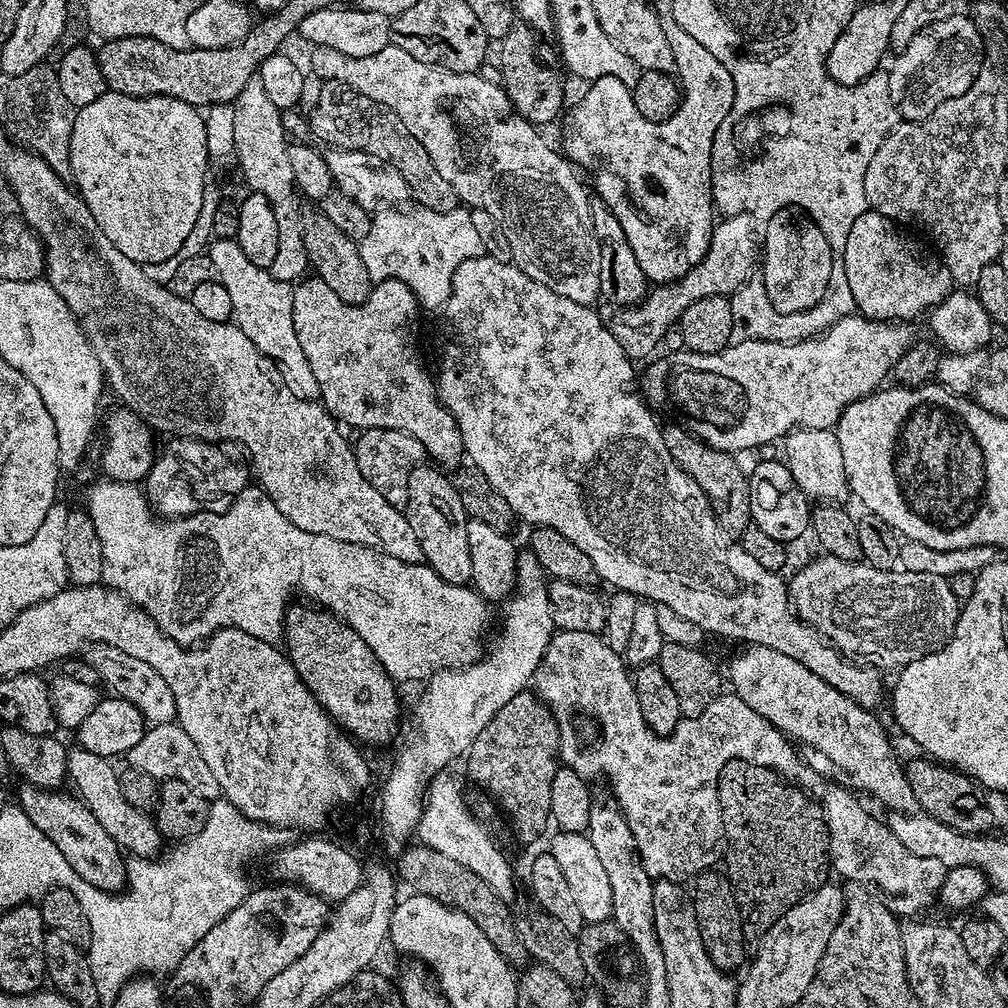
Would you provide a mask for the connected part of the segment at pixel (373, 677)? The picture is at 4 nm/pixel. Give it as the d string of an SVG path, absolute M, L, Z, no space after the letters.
M308 602L299 603L293 603L284 614L282 644L286 649L288 661L294 666L294 670L298 670L302 682L312 692L313 698L349 737L357 741L362 740L366 744L390 743L400 728L400 700L396 697L397 681L389 676L374 650L370 650L370 646L366 646L366 642L358 638L358 634L349 624L344 624L337 616L319 606L313 606Z

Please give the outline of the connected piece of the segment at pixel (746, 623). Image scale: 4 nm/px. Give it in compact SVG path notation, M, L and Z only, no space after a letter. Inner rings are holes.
M491 254L462 260L454 270L452 289L442 309L444 341L440 344L440 373L435 373L434 383L443 411L454 418L462 434L464 451L471 467L482 470L482 474L490 478L490 486L494 486L494 490L498 490L498 494L506 498L506 502L519 519L521 516L522 519L529 520L529 525L553 528L558 530L558 534L562 534L562 538L570 538L570 542L574 542L574 546L578 546L578 550L583 550L586 558L594 562L597 577L601 581L604 579L606 583L613 584L613 589L634 594L644 602L670 606L670 610L682 614L682 618L690 618L690 622L697 624L709 637L725 636L728 640L745 640L743 643L748 646L761 644L770 650L778 650L778 654L786 654L802 662L806 670L818 674L818 678L834 686L834 690L857 700L863 708L875 709L875 704L886 696L886 684L884 688L883 682L880 681L881 673L875 668L861 666L849 660L838 649L833 648L811 624L804 623L792 607L785 577L780 572L766 570L766 566L758 566L758 562L747 558L741 559L740 572L735 572L731 562L724 560L724 552L720 549L719 542L712 540L718 536L718 525L716 515L708 505L707 496L672 461L672 455L664 445L661 425L656 425L657 417L649 411L645 401L635 391L628 392L633 361L622 350L622 346L618 346L618 338L610 334L607 323L595 312L597 309L586 304L570 302L570 298L554 294L554 290L534 282L534 278L530 278L521 268L517 268L507 259L504 260L495 260Z

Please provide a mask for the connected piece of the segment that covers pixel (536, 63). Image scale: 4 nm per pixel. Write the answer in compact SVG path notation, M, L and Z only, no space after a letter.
M520 24L511 28L504 39L499 41L500 76L499 83L510 98L516 113L531 124L545 126L560 112L564 104L564 84L556 80L556 68L548 64L548 56L539 44L537 33L527 25Z

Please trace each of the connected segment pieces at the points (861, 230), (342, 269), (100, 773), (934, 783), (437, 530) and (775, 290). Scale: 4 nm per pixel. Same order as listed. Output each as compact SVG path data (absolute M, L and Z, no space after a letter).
M871 210L863 212L854 222L854 226L850 226L842 259L846 266L846 278L850 281L850 290L854 294L856 312L859 315L866 316L869 320L912 322L915 316L920 316L923 312L924 315L931 313L933 308L937 308L954 291L950 270L939 255L931 251L923 252L907 234L909 235L907 231L898 227L896 221L886 218L881 212Z
M305 211L301 220L308 262L317 279L325 282L335 296L347 305L361 305L368 300L374 281L362 261L359 243L342 234L338 226L326 218L323 211Z
M72 746L68 748L66 758L67 779L76 787L74 792L78 799L91 810L94 818L98 818L98 826L102 826L102 830L106 830L106 834L114 838L120 849L136 858L151 857L161 851L160 827L145 809L130 806L130 802L126 802L126 794L122 794L118 768L112 764L115 763L107 756L90 754L90 750Z
M931 758L920 759L924 760L912 760L906 764L910 790L914 790L917 805L938 822L967 836L991 833L996 816L992 813L991 806L984 801L985 793L981 791L976 781L971 776L965 776L955 768L945 766Z
M421 466L414 468L408 476L408 507L406 515L418 546L422 546L424 560L451 584L467 585L472 578L470 570L470 545L466 542L466 526L469 516L458 498L458 490L439 467Z
M785 210L777 212L767 224L768 229L762 232L762 292L782 314L806 311L820 301L822 294L826 294L834 259L832 247L826 242L820 227L807 215Z

